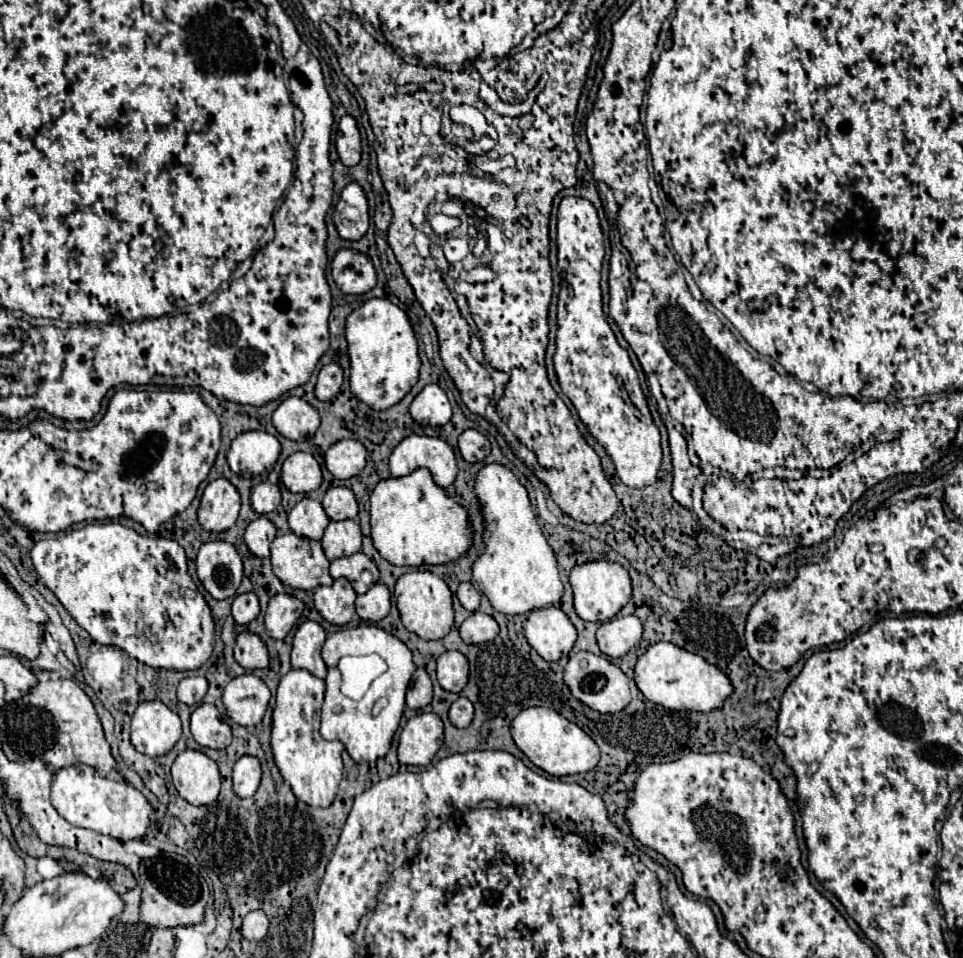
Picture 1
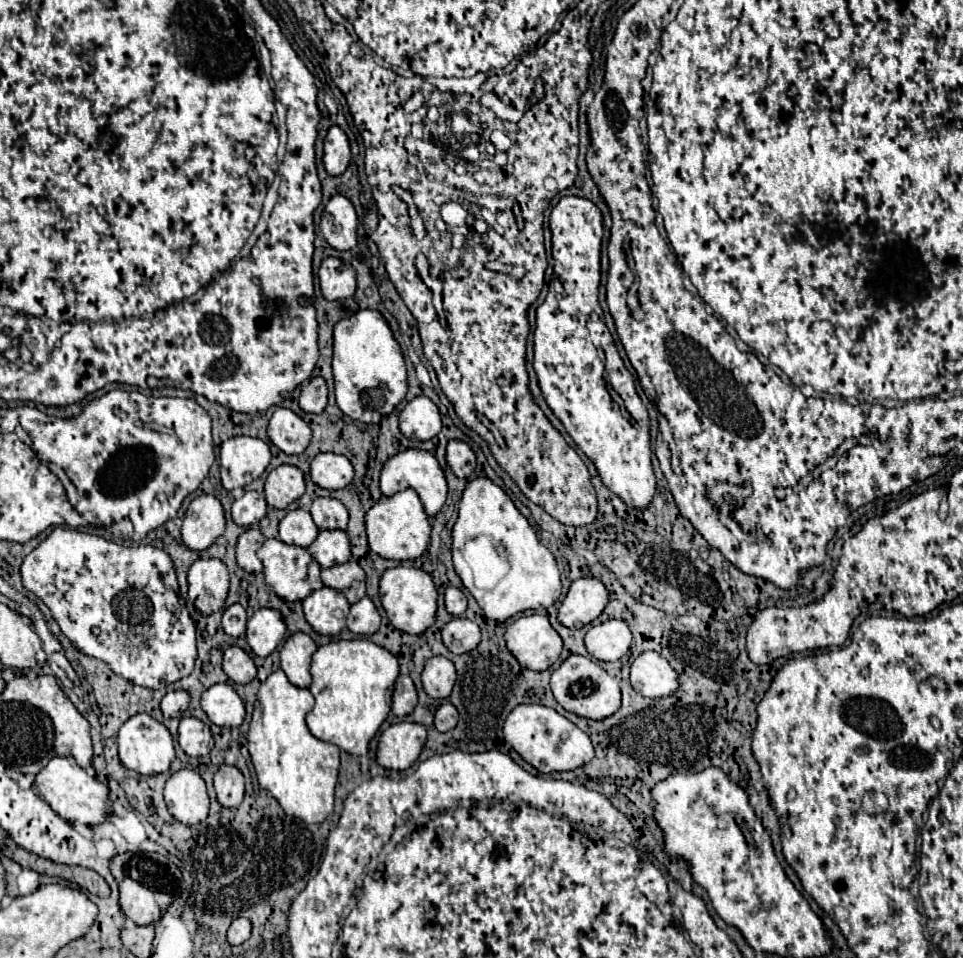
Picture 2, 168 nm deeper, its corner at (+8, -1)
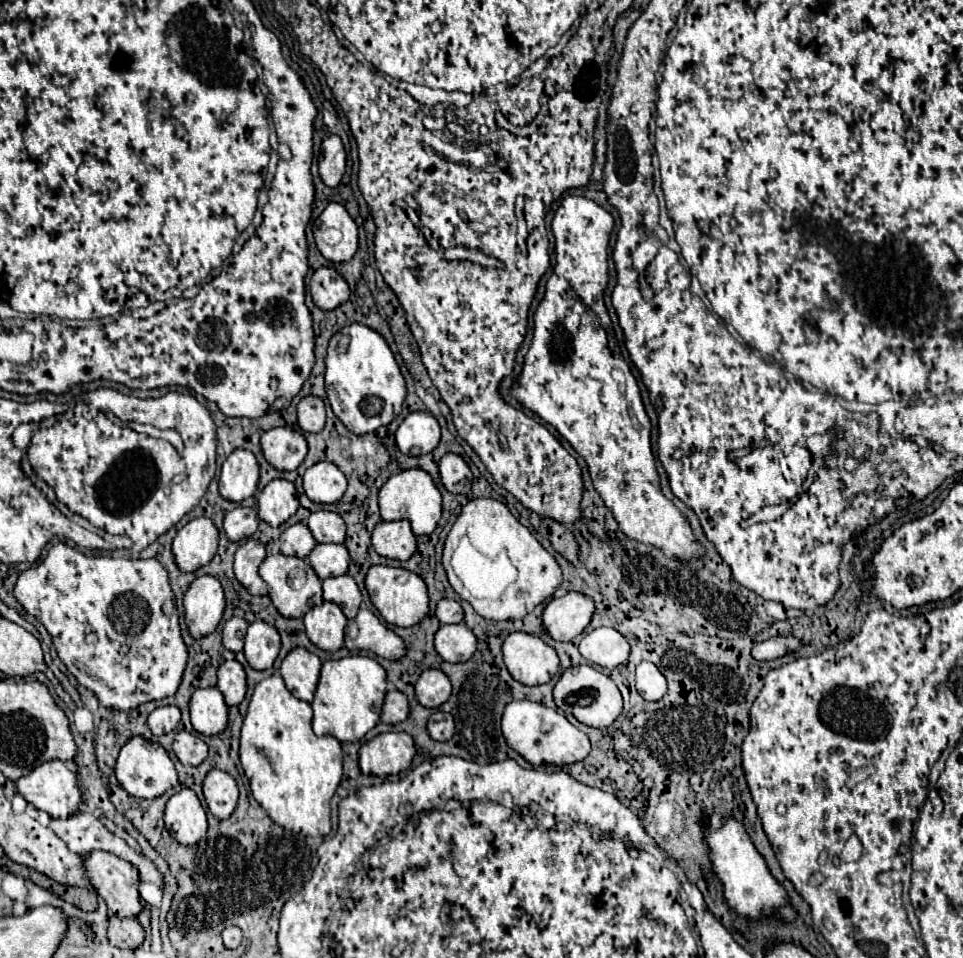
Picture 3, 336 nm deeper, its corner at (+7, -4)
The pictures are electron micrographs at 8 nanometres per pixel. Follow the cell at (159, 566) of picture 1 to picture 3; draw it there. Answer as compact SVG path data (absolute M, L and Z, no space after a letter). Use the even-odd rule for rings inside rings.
M55 542L43 562L23 570L15 584L15 598L29 614L35 614L53 636L59 658L107 708L131 710L149 700L163 700L177 692L189 658L181 636L179 614L173 604L167 570L155 558L87 556L65 542Z

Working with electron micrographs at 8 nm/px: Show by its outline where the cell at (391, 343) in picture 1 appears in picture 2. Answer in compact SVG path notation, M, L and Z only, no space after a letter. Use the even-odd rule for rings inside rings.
M372 309L358 311L334 325L332 373L340 411L360 423L378 423L382 417L388 417L408 391L402 351L386 319Z

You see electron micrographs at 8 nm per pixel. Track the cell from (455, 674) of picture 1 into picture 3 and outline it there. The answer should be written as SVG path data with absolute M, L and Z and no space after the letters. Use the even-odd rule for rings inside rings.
M425 670L415 684L417 700L427 708L439 708L451 696L451 680L443 670Z

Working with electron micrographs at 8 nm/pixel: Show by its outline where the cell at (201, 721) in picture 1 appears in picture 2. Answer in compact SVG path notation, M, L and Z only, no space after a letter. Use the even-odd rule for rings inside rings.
M182 717L180 727L178 727L178 743L180 743L182 751L190 757L208 755L210 749L214 747L210 729L194 717Z

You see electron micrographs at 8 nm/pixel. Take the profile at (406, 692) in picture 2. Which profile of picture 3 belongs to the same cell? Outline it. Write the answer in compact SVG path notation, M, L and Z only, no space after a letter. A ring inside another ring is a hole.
M391 688L387 692L387 696L385 696L381 722L385 722L385 724L399 724L407 716L409 716L409 700L407 700L407 696L401 690Z

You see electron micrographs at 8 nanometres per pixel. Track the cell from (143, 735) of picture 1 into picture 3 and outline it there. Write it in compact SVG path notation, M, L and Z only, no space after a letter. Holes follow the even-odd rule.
M131 736L125 746L119 752L117 766L115 766L115 776L119 784L137 798L155 798L167 792L177 784L177 772L175 766L167 754L167 750L159 742L149 742L143 736Z

